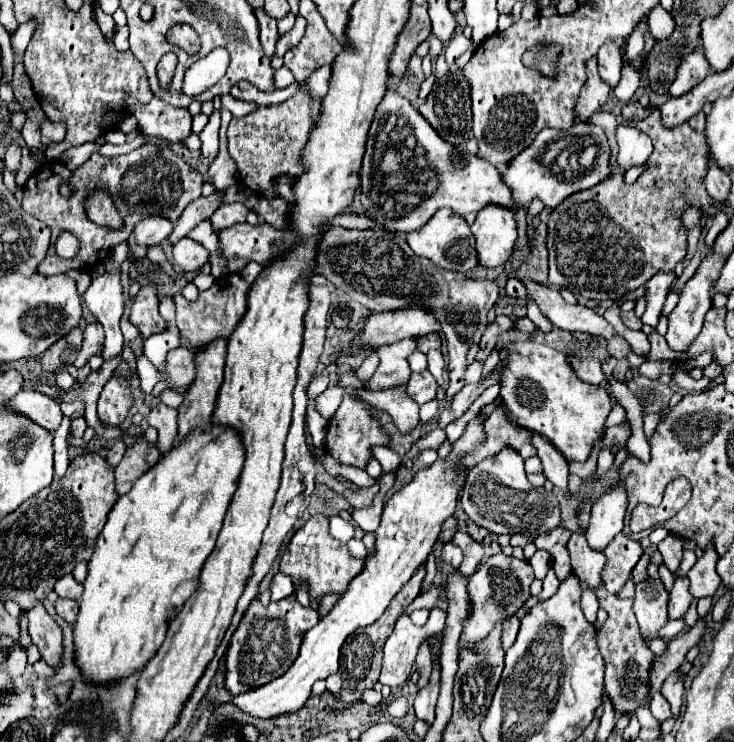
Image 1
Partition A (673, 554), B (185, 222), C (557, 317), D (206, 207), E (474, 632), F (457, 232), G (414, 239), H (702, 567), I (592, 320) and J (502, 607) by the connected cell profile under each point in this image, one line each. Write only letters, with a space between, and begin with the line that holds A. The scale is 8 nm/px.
A
B D
C I
E J
F G
H

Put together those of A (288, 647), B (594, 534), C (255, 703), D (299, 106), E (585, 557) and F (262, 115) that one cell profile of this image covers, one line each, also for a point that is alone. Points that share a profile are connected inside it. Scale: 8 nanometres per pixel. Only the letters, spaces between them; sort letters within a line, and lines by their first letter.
A
B
C
D F
E

